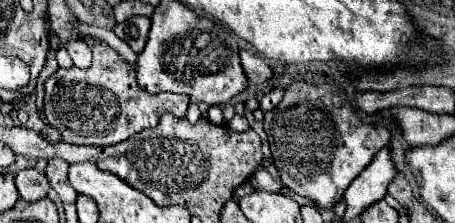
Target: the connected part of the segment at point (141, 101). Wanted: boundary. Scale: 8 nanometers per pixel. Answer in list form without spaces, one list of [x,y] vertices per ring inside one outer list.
[[[86,37],[88,47],[94,53],[92,59],[92,67],[82,71],[82,69],[58,69],[44,85],[46,89],[46,97],[44,97],[44,117],[46,121],[56,127],[62,133],[62,139],[66,143],[74,143],[74,145],[116,145],[126,141],[130,135],[134,135],[136,131],[148,129],[148,127],[156,127],[160,117],[170,111],[176,117],[184,117],[186,107],[188,107],[188,97],[186,95],[176,95],[176,93],[158,93],[152,95],[148,91],[144,91],[138,81],[136,81],[136,71],[134,71],[134,63],[126,61],[124,57],[120,57],[106,41],[94,39],[94,37]]]

